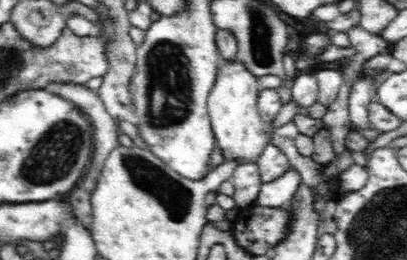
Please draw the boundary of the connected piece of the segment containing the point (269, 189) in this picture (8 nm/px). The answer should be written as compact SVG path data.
M295 169L287 170L275 181L262 183L255 204L263 207L282 207L293 199L297 188L301 185Z

